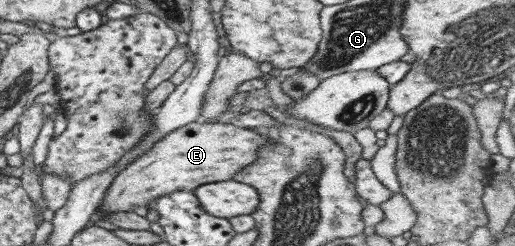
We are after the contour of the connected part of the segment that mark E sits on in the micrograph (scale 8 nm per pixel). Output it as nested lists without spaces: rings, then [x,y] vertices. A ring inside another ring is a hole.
[[[196,120],[164,135],[144,155],[134,159],[114,177],[103,201],[101,220],[116,212],[134,212],[137,207],[150,207],[153,200],[178,190],[194,191],[198,186],[234,179],[244,166],[258,159],[258,148],[270,145],[272,139],[235,121],[208,123]]]

